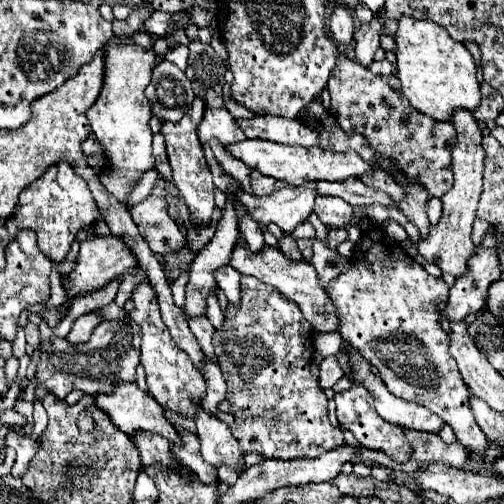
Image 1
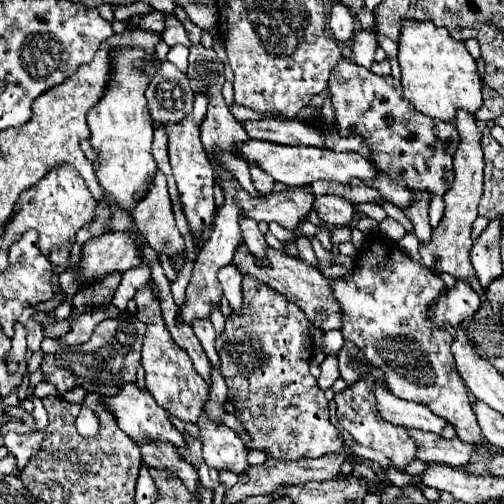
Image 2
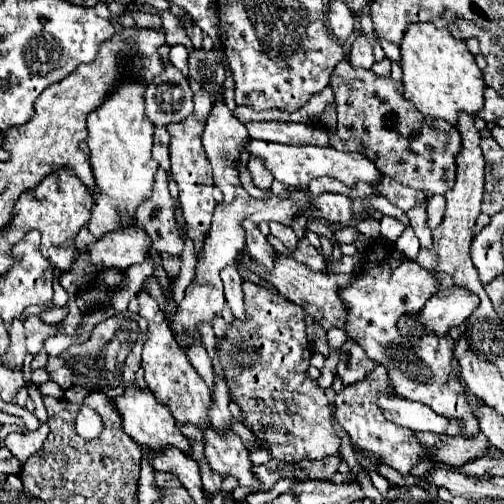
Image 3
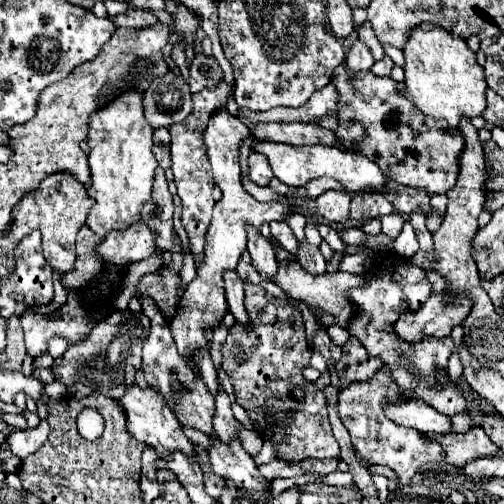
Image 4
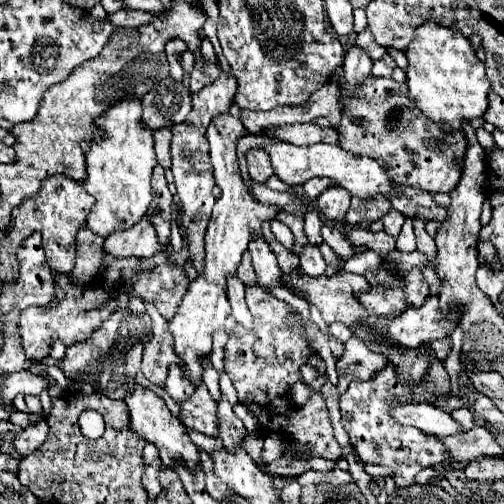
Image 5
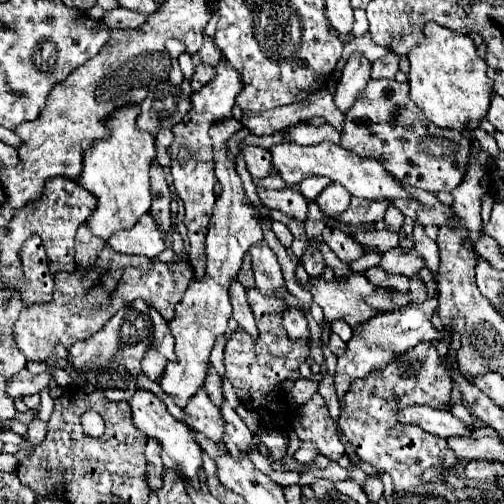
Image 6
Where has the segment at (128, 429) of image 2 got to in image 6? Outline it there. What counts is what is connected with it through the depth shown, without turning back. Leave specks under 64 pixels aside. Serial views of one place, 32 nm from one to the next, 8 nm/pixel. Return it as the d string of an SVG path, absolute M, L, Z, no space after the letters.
M138 388L138 392L130 398L128 404L132 408L132 420L134 420L136 428L140 428L146 436L154 436L154 438L158 438L162 442L162 446L164 446L164 454L162 454L164 466L170 468L170 470L176 470L178 474L182 474L186 478L188 484L192 484L196 490L200 490L198 472L202 468L202 448L194 440L192 430L184 422L178 422L174 416L170 416L166 404L162 400L158 400L148 390Z

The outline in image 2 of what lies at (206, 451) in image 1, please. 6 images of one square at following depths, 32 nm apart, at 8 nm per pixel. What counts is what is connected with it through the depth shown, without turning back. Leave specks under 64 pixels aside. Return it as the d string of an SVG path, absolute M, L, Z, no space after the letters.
M206 416L200 418L200 434L202 434L202 456L206 464L218 472L228 470L236 476L248 476L248 450L244 448L240 436L230 430L226 424L212 424Z

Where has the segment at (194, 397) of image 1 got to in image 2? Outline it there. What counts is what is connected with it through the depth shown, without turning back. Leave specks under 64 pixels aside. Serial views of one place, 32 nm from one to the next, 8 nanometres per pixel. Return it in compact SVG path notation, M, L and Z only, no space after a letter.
M144 284L136 292L134 300L138 304L136 316L142 322L146 322L146 338L142 344L142 368L146 370L146 388L156 398L156 402L162 408L166 408L172 416L180 418L182 422L198 424L200 416L204 414L204 406L208 402L208 396L210 396L208 384L198 376L188 354L172 340L170 330L162 318L160 302L156 300L156 296L152 296L152 290L148 288L148 284Z

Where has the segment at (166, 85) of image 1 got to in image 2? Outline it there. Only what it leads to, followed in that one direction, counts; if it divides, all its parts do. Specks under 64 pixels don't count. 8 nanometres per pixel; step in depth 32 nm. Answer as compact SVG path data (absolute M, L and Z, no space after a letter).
M162 62L160 72L156 72L148 84L146 100L152 122L168 124L180 122L188 112L192 112L194 92L190 90L186 74L182 74L174 64Z

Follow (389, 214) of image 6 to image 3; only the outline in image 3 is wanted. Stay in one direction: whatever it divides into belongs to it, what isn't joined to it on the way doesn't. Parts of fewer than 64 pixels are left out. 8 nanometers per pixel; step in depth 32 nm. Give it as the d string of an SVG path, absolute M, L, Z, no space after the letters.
M384 216L382 220L380 220L380 224L382 224L382 234L388 238L388 240L396 240L400 234L402 234L402 230L404 230L404 224L398 220L398 218L394 218L394 216Z

